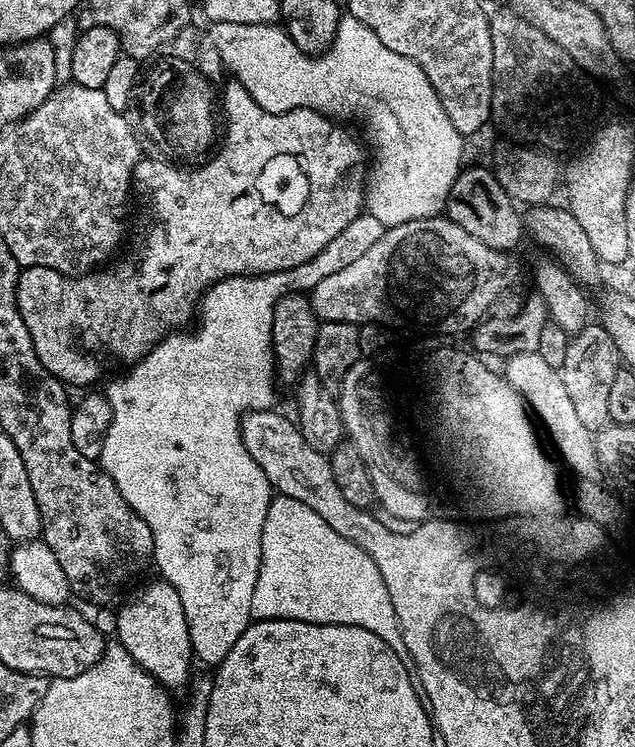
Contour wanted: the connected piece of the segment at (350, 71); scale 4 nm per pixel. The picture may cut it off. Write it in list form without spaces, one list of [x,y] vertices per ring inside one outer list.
[[[347,14],[341,15],[340,24],[337,26],[332,43],[323,52],[316,55],[303,52],[288,37],[288,33],[284,31],[283,27],[277,26],[275,23],[242,25],[241,23],[233,22],[216,22],[209,23],[206,31],[210,34],[210,38],[214,38],[214,46],[218,46],[218,54],[222,54],[222,62],[225,69],[230,73],[231,79],[236,80],[242,86],[246,86],[246,90],[252,95],[254,102],[258,102],[258,106],[262,106],[262,110],[267,112],[289,112],[295,108],[309,108],[333,118],[357,116],[364,123],[364,128],[368,131],[369,141],[367,140],[367,143],[370,145],[370,167],[367,169],[366,183],[364,185],[364,208],[366,212],[369,212],[380,223],[380,226],[393,228],[402,222],[425,220],[431,216],[441,215],[445,211],[448,195],[450,194],[450,186],[454,186],[454,178],[458,178],[461,167],[465,163],[464,144],[466,144],[466,140],[465,137],[460,135],[458,130],[454,130],[454,124],[450,122],[450,118],[446,118],[446,112],[442,110],[442,104],[438,102],[438,94],[434,90],[434,86],[430,86],[430,78],[426,78],[426,74],[422,74],[422,66],[418,66],[418,62],[414,62],[402,54],[394,54],[394,50],[389,50],[379,40],[378,34],[374,34],[374,30],[370,30],[370,26],[362,26],[362,22],[358,22],[358,18]]]

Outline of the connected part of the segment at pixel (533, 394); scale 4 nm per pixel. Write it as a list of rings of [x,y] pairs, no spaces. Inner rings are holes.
[[[519,352],[518,354],[514,354],[513,356],[507,357],[505,364],[508,364],[508,365],[506,365],[505,368],[502,368],[502,375],[504,379],[508,380],[510,384],[514,386],[516,390],[518,390],[518,394],[521,396],[521,398],[523,398],[525,404],[528,405],[531,415],[535,417],[535,419],[538,421],[539,427],[543,429],[543,431],[546,433],[546,436],[547,436],[546,431],[548,431],[548,436],[550,439],[552,439],[552,444],[553,444],[553,445],[551,444],[551,447],[553,449],[555,449],[554,447],[556,447],[557,450],[560,451],[561,456],[565,460],[565,461],[563,460],[563,463],[566,465],[566,468],[567,468],[566,463],[568,463],[569,470],[573,472],[573,474],[575,475],[574,477],[576,478],[600,480],[602,476],[602,469],[600,466],[600,459],[598,458],[598,450],[596,449],[595,435],[593,434],[591,430],[589,430],[589,428],[586,427],[586,425],[583,424],[581,419],[578,418],[578,413],[575,412],[574,405],[572,403],[572,400],[570,399],[570,393],[566,391],[566,382],[562,382],[562,378],[560,377],[560,370],[551,367],[549,363],[545,361],[545,359],[539,356],[538,352]]]

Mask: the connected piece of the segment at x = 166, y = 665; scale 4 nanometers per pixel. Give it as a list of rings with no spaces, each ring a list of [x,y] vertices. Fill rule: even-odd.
[[[162,578],[140,587],[132,593],[130,598],[117,609],[116,638],[119,645],[132,660],[138,662],[151,676],[165,689],[173,690],[180,686],[185,687],[192,671],[190,672],[190,660],[193,656],[191,628],[188,627],[188,619],[182,606],[181,598],[174,586],[170,586]]]

